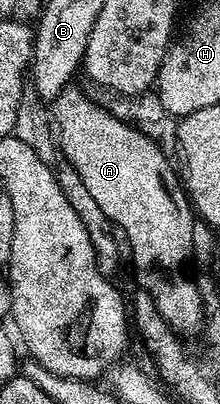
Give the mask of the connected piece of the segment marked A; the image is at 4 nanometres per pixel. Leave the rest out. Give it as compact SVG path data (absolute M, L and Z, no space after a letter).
M68 88L62 90L57 95L53 103L53 126L57 131L57 146L61 151L62 157L65 162L71 165L77 172L77 175L81 178L81 184L85 186L85 191L91 197L91 202L97 206L99 211L108 217L108 220L113 222L116 227L121 231L122 237L127 237L127 242L131 245L131 262L135 265L135 278L139 281L138 285L145 292L149 292L149 295L153 298L157 309L161 312L161 316L168 322L170 329L179 336L184 334L195 334L197 335L204 329L204 315L201 302L201 296L198 294L198 289L195 286L194 281L187 276L186 272L183 271L183 265L186 264L187 260L192 257L194 244L194 228L197 221L196 215L193 213L193 207L188 199L187 192L183 188L183 184L180 175L171 167L171 162L168 155L165 153L163 147L158 146L155 141L152 140L148 135L142 134L140 130L130 126L128 122L121 121L120 118L111 114L110 109L98 106L91 98L86 98L81 91L75 90L76 88Z

